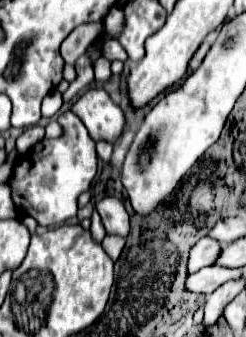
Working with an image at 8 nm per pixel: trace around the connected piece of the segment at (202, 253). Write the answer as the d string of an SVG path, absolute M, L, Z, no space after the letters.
M202 238L198 240L192 248L190 248L190 256L188 256L188 274L194 274L196 270L204 268L204 266L212 266L212 258L216 258L216 254L220 252L220 244L212 242L210 238Z

